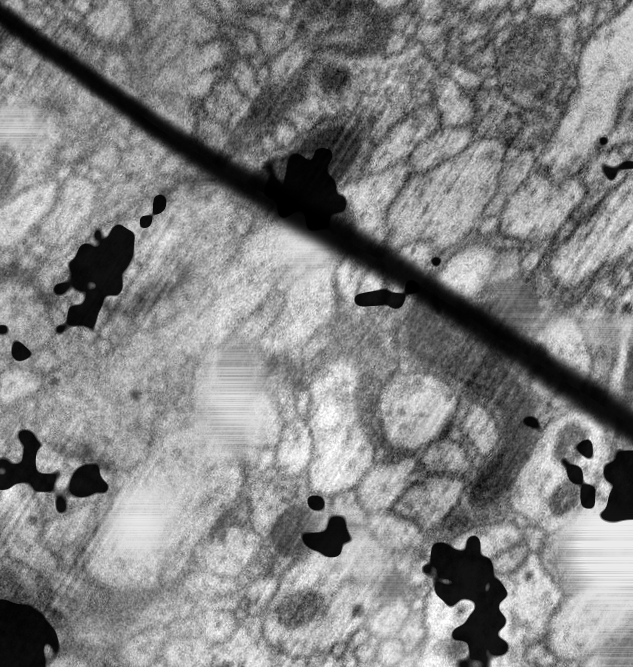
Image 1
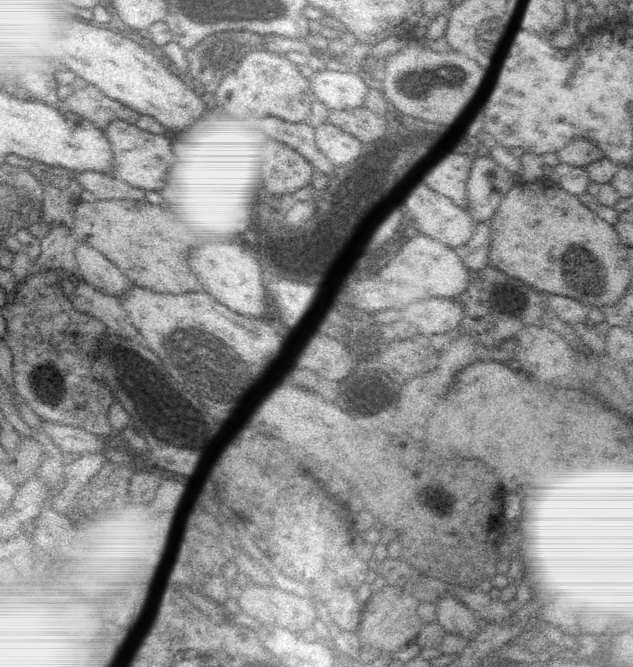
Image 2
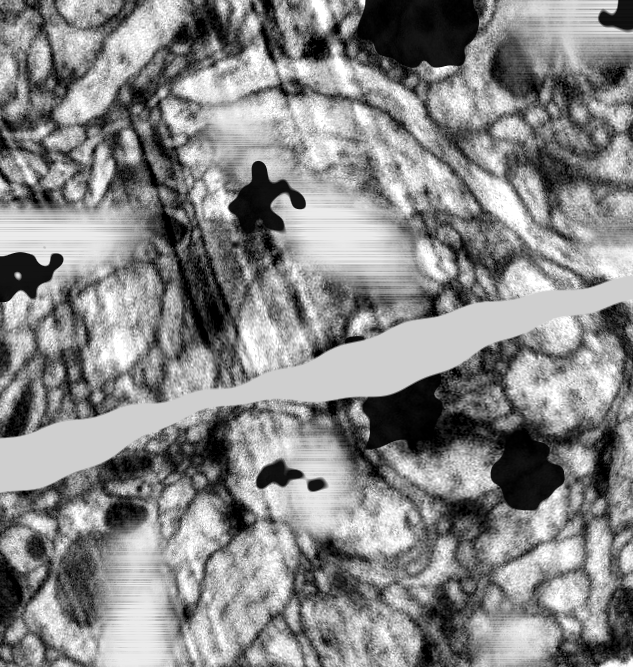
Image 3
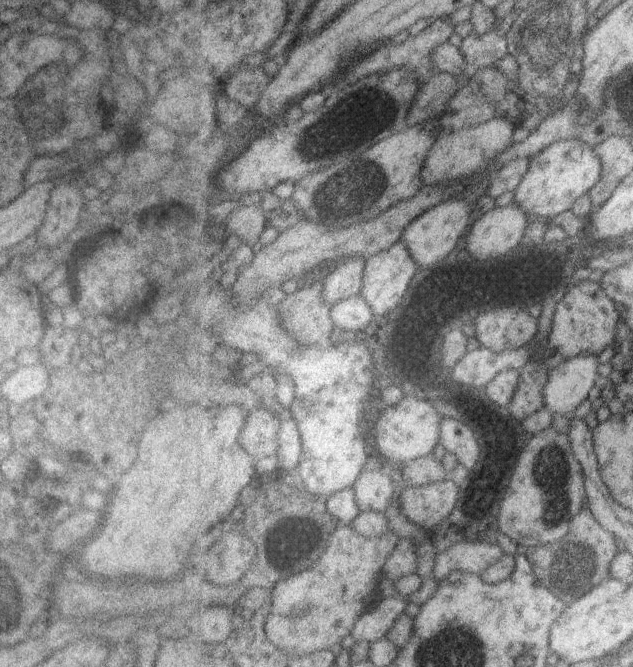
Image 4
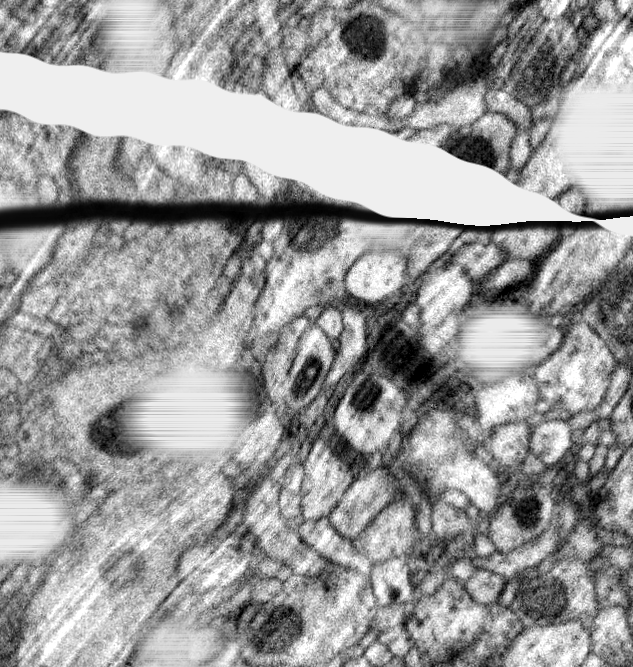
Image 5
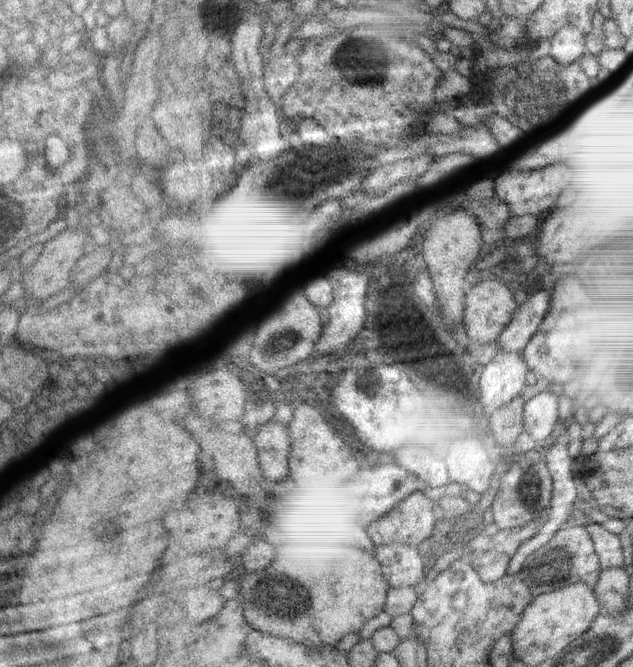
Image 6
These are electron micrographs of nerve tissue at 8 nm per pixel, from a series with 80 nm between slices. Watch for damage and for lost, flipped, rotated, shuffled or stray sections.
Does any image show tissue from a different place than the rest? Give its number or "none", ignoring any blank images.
3

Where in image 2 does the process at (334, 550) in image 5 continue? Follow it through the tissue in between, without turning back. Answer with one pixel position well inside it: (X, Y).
(474, 253)

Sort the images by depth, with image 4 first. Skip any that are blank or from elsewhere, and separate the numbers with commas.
4, 1, 2, 6, 5

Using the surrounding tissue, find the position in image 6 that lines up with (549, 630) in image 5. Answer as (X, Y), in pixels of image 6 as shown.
(553, 597)

